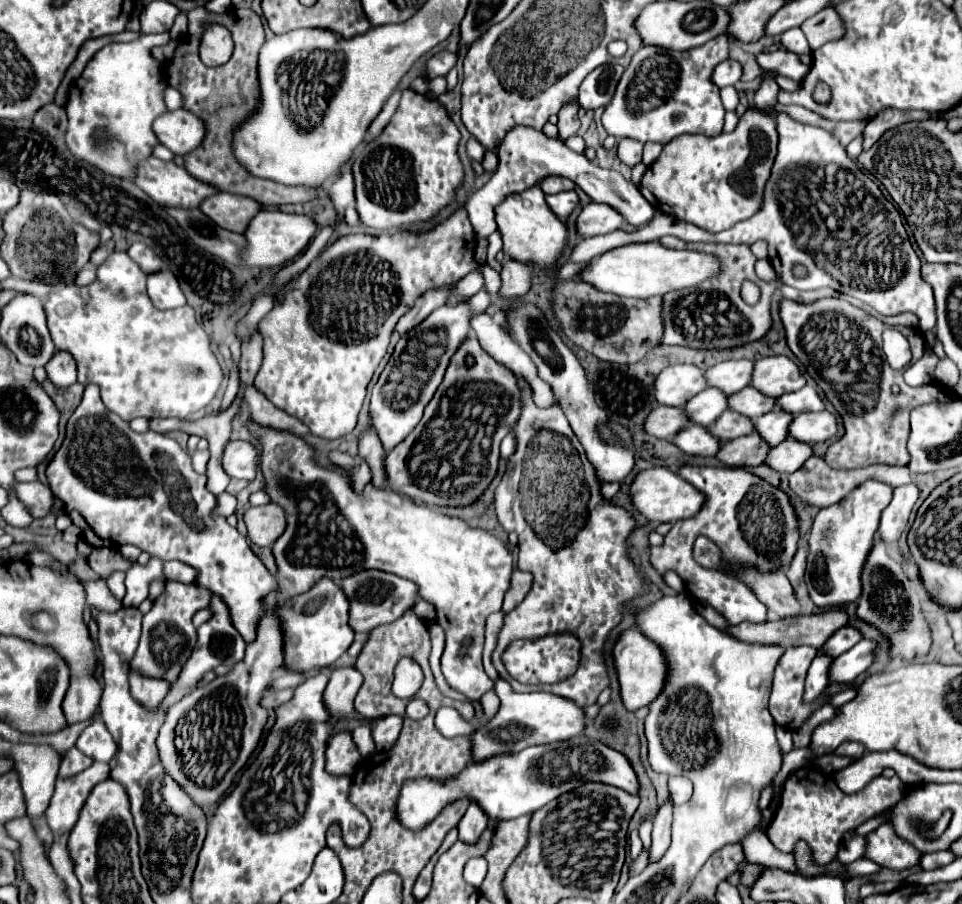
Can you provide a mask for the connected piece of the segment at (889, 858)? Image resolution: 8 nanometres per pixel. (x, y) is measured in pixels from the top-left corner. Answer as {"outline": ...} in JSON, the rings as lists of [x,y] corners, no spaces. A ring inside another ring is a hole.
{"outline":[[[886,822],[868,834],[866,856],[892,870],[912,868],[922,858],[918,848],[912,848],[910,842],[906,842],[894,832],[892,822]]]}

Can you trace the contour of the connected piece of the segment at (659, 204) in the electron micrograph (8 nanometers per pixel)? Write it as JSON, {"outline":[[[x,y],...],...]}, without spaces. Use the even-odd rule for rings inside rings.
{"outline":[[[748,110],[734,132],[708,138],[682,134],[668,142],[652,166],[648,166],[640,192],[662,214],[698,224],[708,232],[722,232],[746,220],[762,208],[762,196],[774,156],[778,152],[778,132],[772,116]]]}

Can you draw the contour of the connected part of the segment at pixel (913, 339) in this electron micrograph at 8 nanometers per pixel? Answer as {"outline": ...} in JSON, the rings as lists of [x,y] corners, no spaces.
{"outline":[[[898,326],[898,330],[908,338],[910,342],[910,348],[912,348],[912,362],[916,362],[918,358],[922,358],[924,354],[924,338],[918,330],[912,330],[912,328],[906,328],[906,326]]]}

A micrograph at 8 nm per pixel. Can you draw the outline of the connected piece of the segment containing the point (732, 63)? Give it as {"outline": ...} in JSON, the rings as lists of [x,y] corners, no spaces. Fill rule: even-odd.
{"outline":[[[724,60],[714,68],[712,80],[718,88],[724,86],[734,86],[742,78],[742,64],[736,60]]]}

